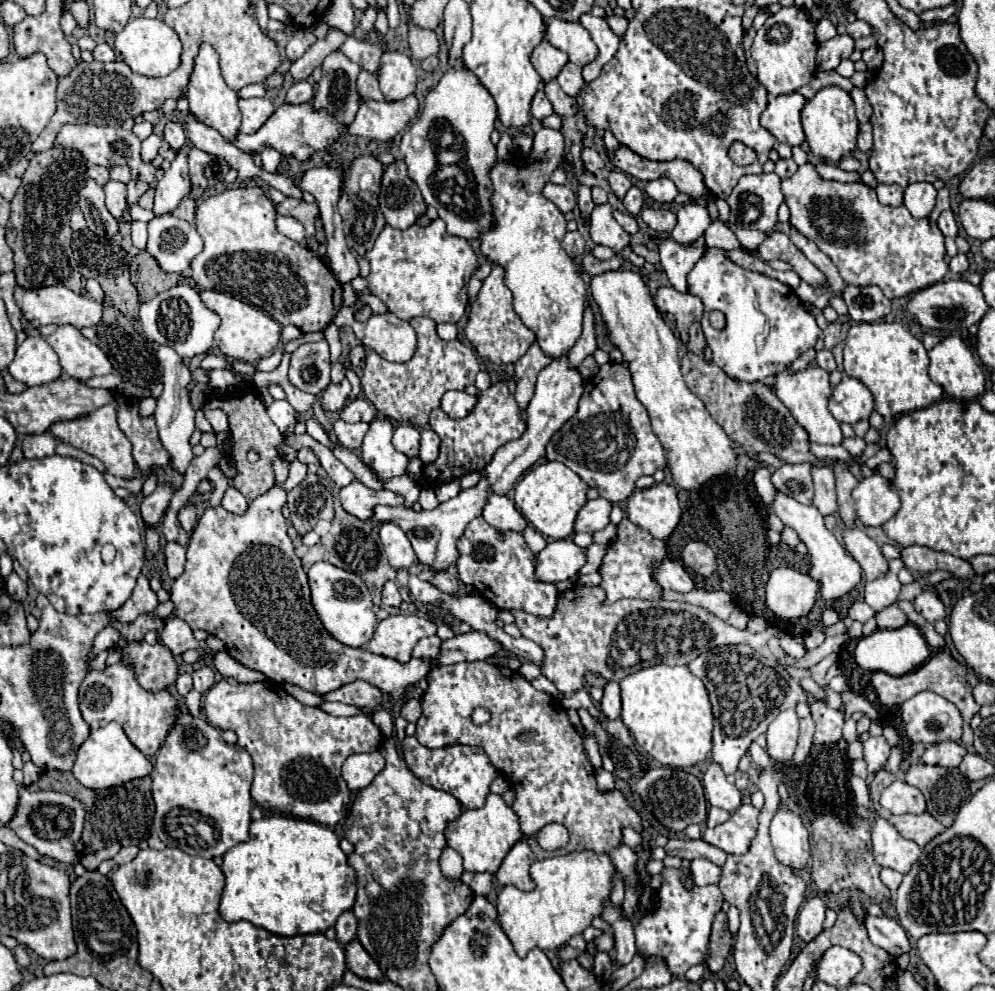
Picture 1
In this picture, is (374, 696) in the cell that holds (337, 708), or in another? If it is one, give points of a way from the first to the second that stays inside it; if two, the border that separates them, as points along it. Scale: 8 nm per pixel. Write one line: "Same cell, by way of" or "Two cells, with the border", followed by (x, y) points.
Two cells, with the border (327, 701), (338, 701), (343, 702), (344, 704), (359, 706), (360, 708), (365, 709), (366, 712)

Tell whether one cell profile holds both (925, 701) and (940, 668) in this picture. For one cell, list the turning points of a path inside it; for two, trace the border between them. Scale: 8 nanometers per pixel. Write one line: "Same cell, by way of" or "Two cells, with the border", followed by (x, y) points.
Two cells, with the border (901, 706), (912, 696), (925, 691), (932, 691), (947, 698), (960, 710), (963, 718), (963, 734), (960, 742)

